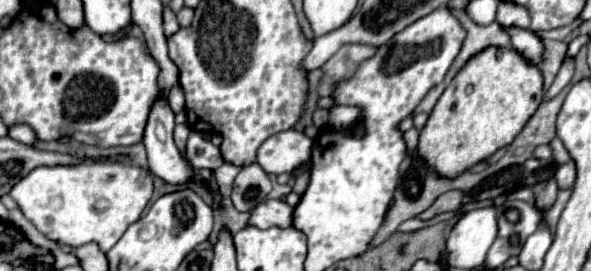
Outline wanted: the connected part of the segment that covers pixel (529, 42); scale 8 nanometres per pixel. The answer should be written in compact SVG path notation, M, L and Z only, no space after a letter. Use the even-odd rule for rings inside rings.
M507 28L507 32L511 34L511 44L513 48L529 62L539 66L543 62L543 52L545 46L541 42L541 38L531 32L531 30L523 30L523 28Z

